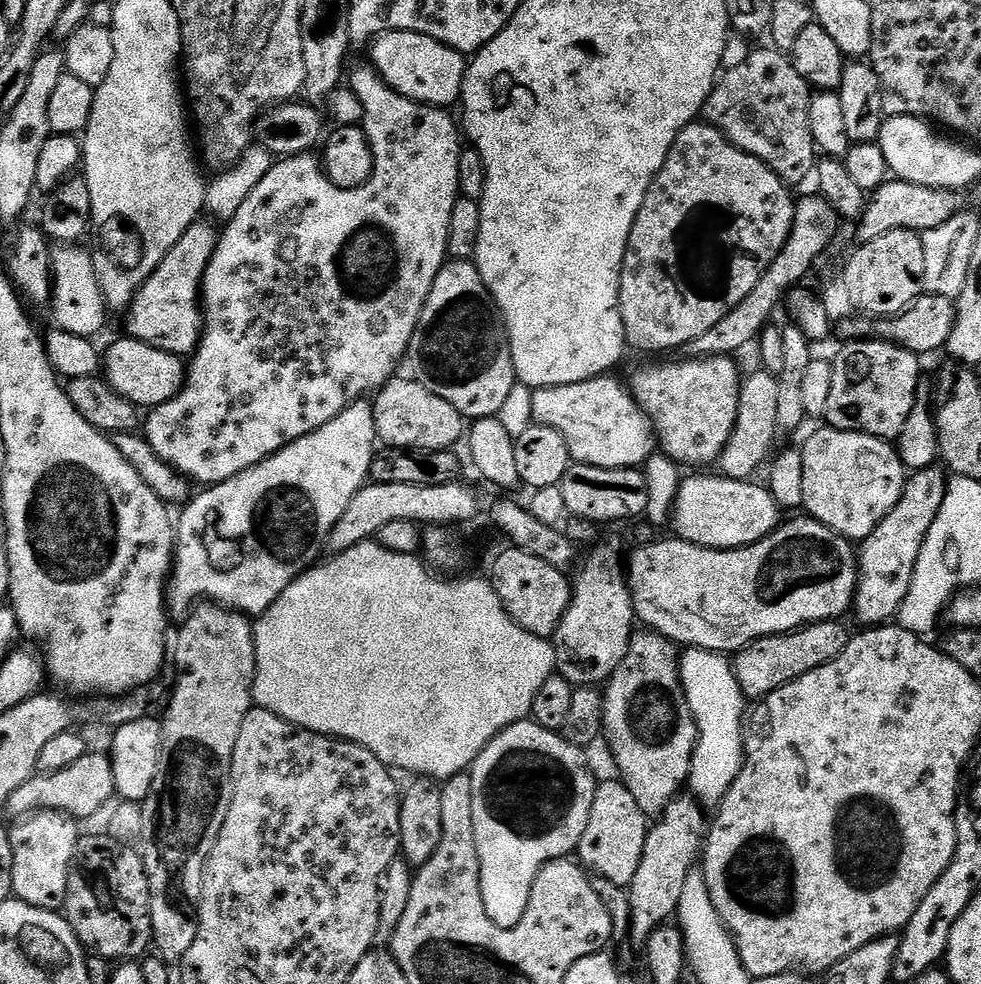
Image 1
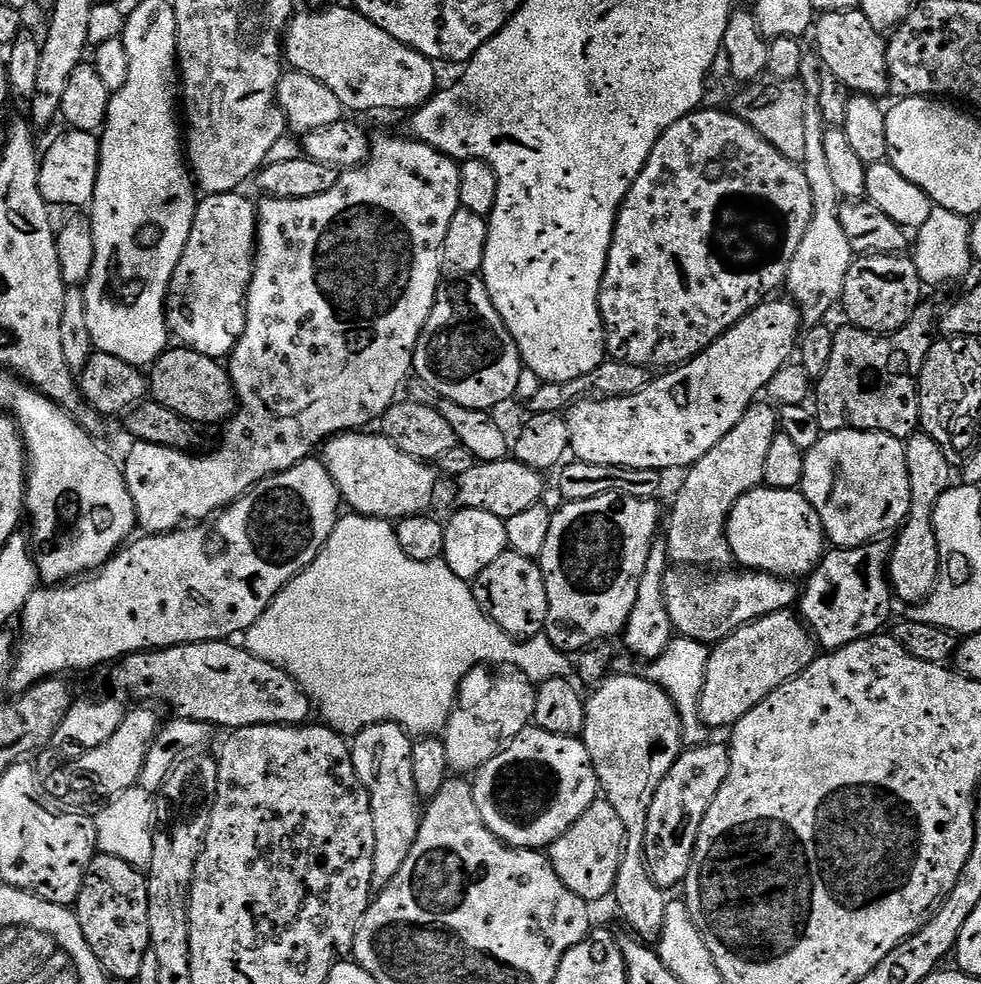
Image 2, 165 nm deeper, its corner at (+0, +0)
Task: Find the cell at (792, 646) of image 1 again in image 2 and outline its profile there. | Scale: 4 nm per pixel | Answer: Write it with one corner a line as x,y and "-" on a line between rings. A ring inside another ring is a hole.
795,611
766,614
719,641
708,653
700,710
707,727
731,729
778,686
802,674
818,655
818,645
807,624

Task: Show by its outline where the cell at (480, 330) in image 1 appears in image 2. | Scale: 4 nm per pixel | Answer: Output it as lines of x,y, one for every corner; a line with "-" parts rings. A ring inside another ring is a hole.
475,275
453,280
456,280
453,284
445,283
437,292
430,318
418,338
416,352
412,355
414,376
437,397
450,399
474,411
495,410
499,404
516,396
518,378
522,371
520,351
510,330
506,330
506,322
502,322
483,279

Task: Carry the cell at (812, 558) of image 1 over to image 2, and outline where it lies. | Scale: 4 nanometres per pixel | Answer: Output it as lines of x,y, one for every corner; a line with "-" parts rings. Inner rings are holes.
676,566
664,575
664,601
679,635
715,645
734,630
766,614
787,612
797,603
798,588
791,579
751,570
705,570
703,567

